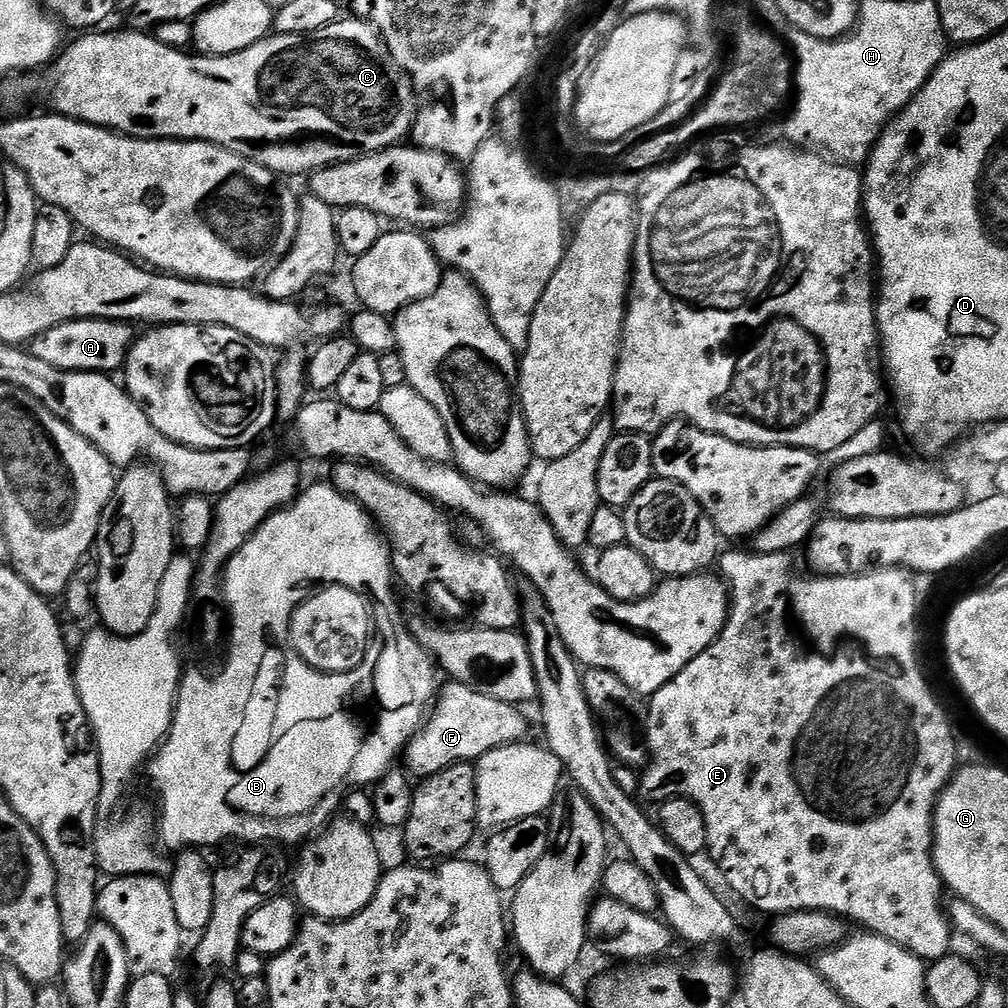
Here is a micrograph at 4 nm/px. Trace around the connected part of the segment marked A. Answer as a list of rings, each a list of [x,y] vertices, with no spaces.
[[[65,320],[31,341],[33,356],[67,372],[103,372],[123,369],[129,348],[134,343],[133,325],[119,320]]]

